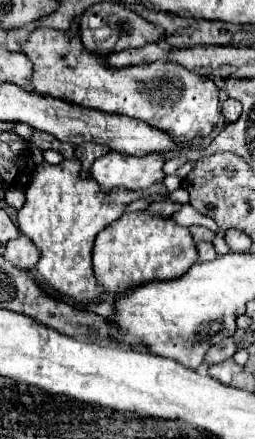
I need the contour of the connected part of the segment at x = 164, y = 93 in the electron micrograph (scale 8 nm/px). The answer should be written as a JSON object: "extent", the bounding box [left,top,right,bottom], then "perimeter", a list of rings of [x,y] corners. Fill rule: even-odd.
{"extent":[22,28,220,142],"perimeter":[[[38,28],[22,46],[34,64],[32,86],[40,94],[72,100],[78,106],[108,114],[122,114],[144,120],[154,128],[170,132],[178,142],[208,136],[220,118],[218,88],[210,78],[188,72],[180,64],[152,62],[132,68],[108,68],[98,54],[82,46],[80,36]]]}

